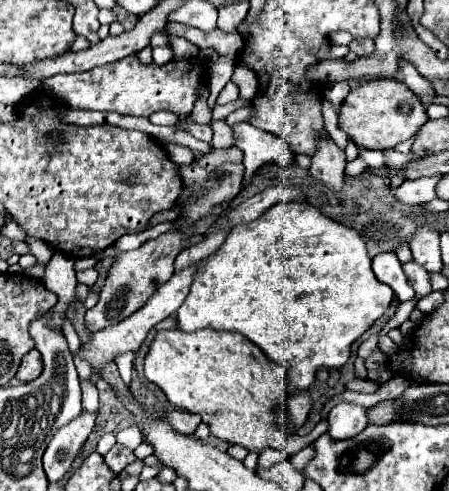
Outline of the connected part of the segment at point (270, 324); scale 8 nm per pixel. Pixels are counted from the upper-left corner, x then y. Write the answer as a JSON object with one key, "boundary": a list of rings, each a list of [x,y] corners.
{"boundary":[[[284,202],[274,204],[254,222],[240,224],[228,234],[226,242],[202,264],[176,316],[182,332],[208,328],[246,336],[270,360],[290,366],[288,380],[294,380],[290,386],[304,390],[316,380],[320,368],[342,368],[348,362],[352,344],[382,318],[392,296],[392,288],[376,280],[366,244],[356,230],[326,218],[312,204]]]}

